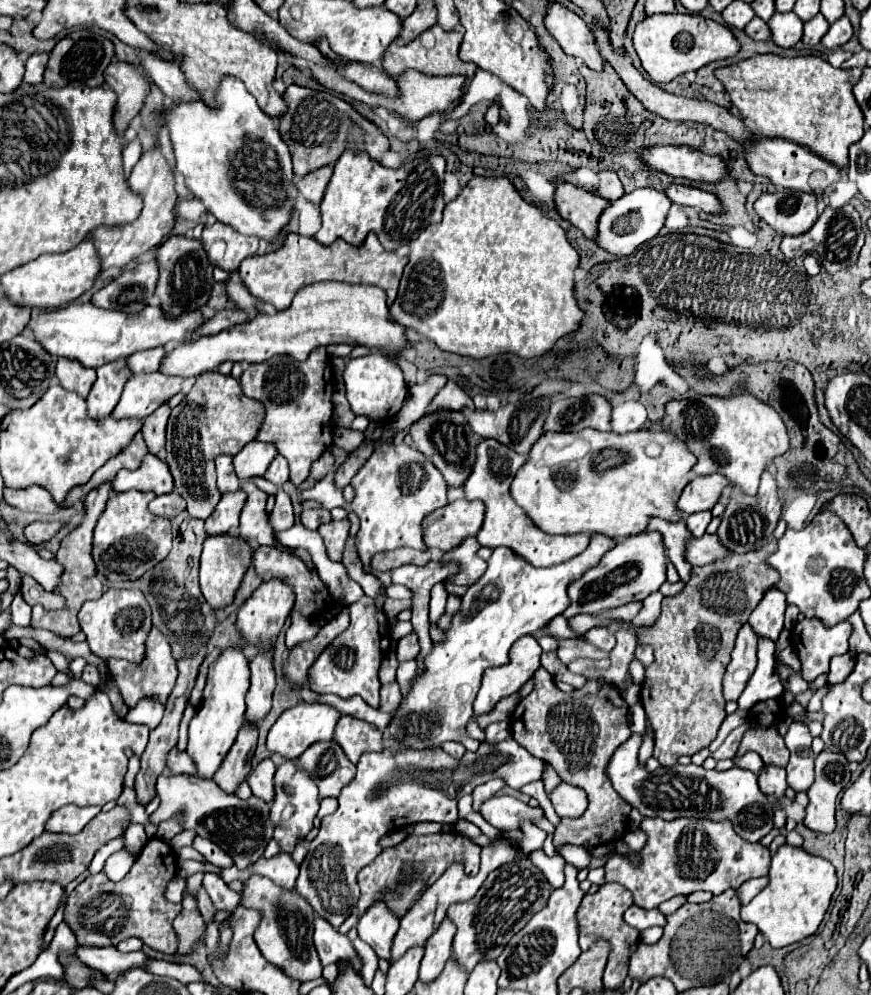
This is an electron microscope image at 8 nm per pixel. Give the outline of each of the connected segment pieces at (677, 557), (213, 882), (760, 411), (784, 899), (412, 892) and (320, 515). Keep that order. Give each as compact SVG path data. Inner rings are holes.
M654 517L654 519L650 519L648 527L650 527L648 531L660 531L662 533L662 539L666 543L670 557L674 559L674 567L680 575L680 581L686 583L690 579L690 569L692 569L692 565L684 559L684 547L686 547L686 541L690 537L686 521L680 519L678 523L668 523L664 519Z
M204 873L204 889L208 891L214 907L218 911L226 911L228 913L228 919L230 915L236 911L238 903L240 903L240 895L236 891L232 891L218 875L214 873Z
M734 393L728 399L722 397L696 397L696 399L682 399L682 401L670 401L666 403L666 415L672 419L670 431L674 435L678 435L688 449L696 455L698 463L694 465L694 473L696 475L710 475L710 473L720 473L724 475L732 485L742 487L744 493L748 495L756 495L758 493L758 485L760 485L760 475L764 473L766 465L778 457L784 455L790 447L790 439L786 433L786 425L780 419L780 415L776 411L772 411L772 407L768 407L766 403L758 401L756 397L752 397L750 393Z
M782 845L770 863L770 883L742 907L740 917L754 923L764 939L774 947L786 947L814 935L828 911L832 893L836 891L836 873L830 861L810 855L804 849Z
M452 831L452 833L438 833L438 835L410 835L404 843L392 849L384 849L370 865L366 865L358 873L358 887L362 891L358 901L358 913L364 915L368 907L376 901L384 901L398 919L406 915L406 911L420 899L428 885L432 885L450 863L460 861L466 865L470 875L478 873L480 867L480 847L474 845L468 837Z
M304 509L300 515L300 521L306 529L318 529L322 523L332 521L330 519L330 511L328 509Z

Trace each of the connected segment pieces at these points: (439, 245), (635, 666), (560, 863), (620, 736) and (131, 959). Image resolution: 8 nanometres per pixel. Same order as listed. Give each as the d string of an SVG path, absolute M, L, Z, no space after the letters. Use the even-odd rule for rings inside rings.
M474 177L468 181L468 185L462 189L462 193L444 207L444 219L438 225L430 225L426 227L424 233L418 235L418 239L414 239L410 243L410 261L404 267L404 275L400 279L400 289L398 289L398 297L390 307L390 319L402 327L414 329L420 335L424 335L426 339L430 339L432 343L436 343L438 349L448 351L448 353L458 353L464 357L472 357L472 359L484 359L490 355L500 355L500 353L514 353L522 359L532 359L532 357L540 357L544 353L548 353L556 341L564 335L570 335L574 331L580 329L584 311L578 307L578 301L574 297L574 271L580 263L580 257L576 253L576 249L568 243L564 229L550 217L546 217L544 213L540 213L534 205L526 203L518 191L514 189L514 185L504 179L490 179L490 177Z
M634 658L630 664L629 671L634 683L636 683L636 685L641 688L645 679L645 668L636 658Z
M532 851L530 853L530 859L532 863L546 875L548 883L556 889L556 887L562 887L564 883L564 859L560 855L554 855L554 857L546 857L544 851Z
M536 675L534 681L536 681L534 691L518 703L518 707L512 715L512 735L526 751L530 751L534 757L546 761L548 765L552 765L562 781L584 789L588 795L588 809L580 817L574 817L574 819L566 817L566 819L560 819L560 823L556 825L554 849L560 851L560 847L566 843L590 849L590 847L598 847L608 841L620 839L628 827L628 815L630 815L632 807L622 803L620 795L616 795L616 791L610 783L610 777L606 773L606 767L608 767L612 753L630 737L628 703L624 701L622 693L616 691L616 687L608 687L610 699L602 699L602 695L582 695L582 691L562 693L560 689L556 689L552 685L548 675Z
M78 945L76 957L88 965L90 969L102 971L102 973L116 973L130 967L140 967L146 963L146 955L142 951L134 953L120 953L116 947L84 947Z

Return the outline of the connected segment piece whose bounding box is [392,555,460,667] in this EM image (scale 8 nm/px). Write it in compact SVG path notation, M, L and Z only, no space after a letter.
M434 555L424 567L418 565L402 565L398 569L392 569L392 581L408 587L412 591L412 625L414 631L420 637L420 655L418 655L418 665L422 667L422 661L426 653L432 649L432 641L428 637L428 601L430 601L430 589L436 583L442 583L450 579L452 575L458 573L458 563L456 561L444 561L442 557Z

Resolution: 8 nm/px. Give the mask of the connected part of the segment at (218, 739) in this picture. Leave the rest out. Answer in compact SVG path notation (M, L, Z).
M242 647L224 649L220 657L208 669L202 703L190 721L190 739L188 739L186 753L194 759L198 767L198 777L212 779L222 759L230 751L238 735L238 729L244 723L244 711L246 711L244 697L246 697L248 687L250 687L250 667L248 667L248 659Z

